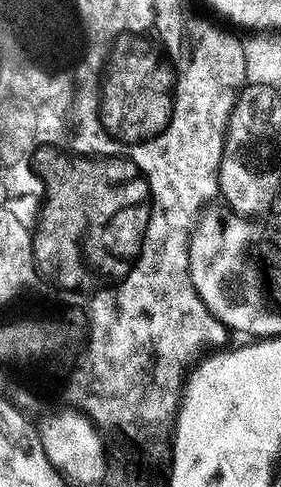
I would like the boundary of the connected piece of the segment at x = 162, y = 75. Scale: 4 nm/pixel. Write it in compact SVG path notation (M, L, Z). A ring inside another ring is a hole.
M150 35L122 37L114 53L116 57L112 57L108 73L102 117L106 127L112 129L112 147L124 149L125 157L134 141L142 141L148 133L164 133L164 129L170 129L176 113L178 65L174 65L174 73L170 75Z

